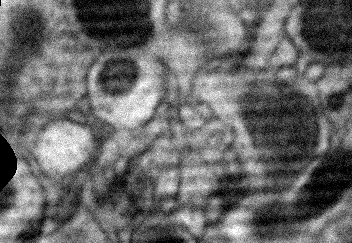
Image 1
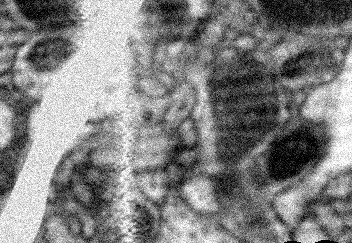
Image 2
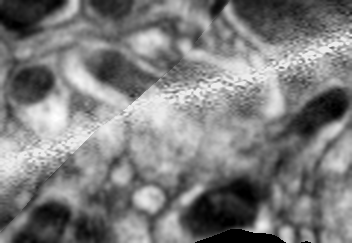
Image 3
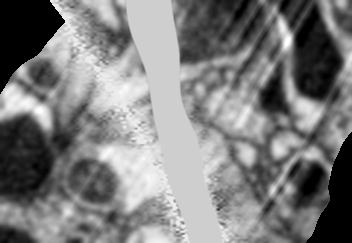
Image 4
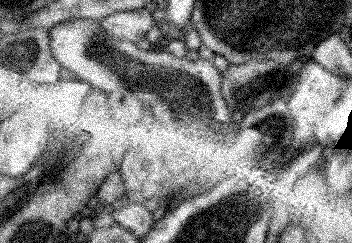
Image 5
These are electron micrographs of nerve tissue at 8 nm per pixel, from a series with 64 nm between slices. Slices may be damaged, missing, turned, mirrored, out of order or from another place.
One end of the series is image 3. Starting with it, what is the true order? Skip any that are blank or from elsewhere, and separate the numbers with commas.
3, 5, 4, 1, 2

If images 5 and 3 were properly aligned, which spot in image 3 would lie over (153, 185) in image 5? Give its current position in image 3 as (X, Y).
(164, 162)

